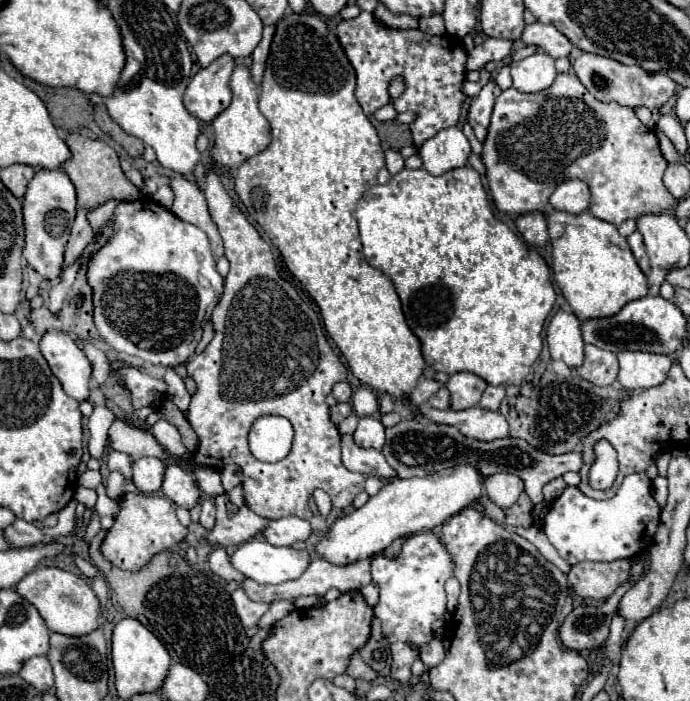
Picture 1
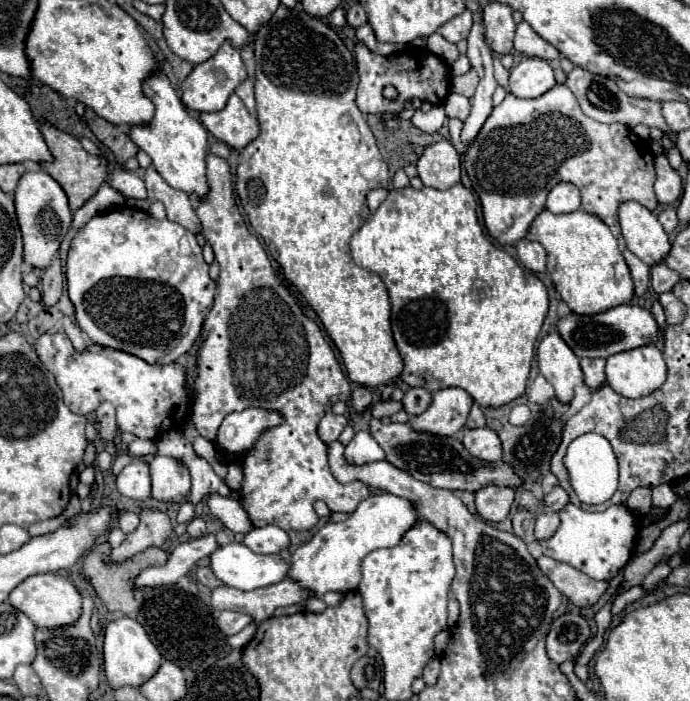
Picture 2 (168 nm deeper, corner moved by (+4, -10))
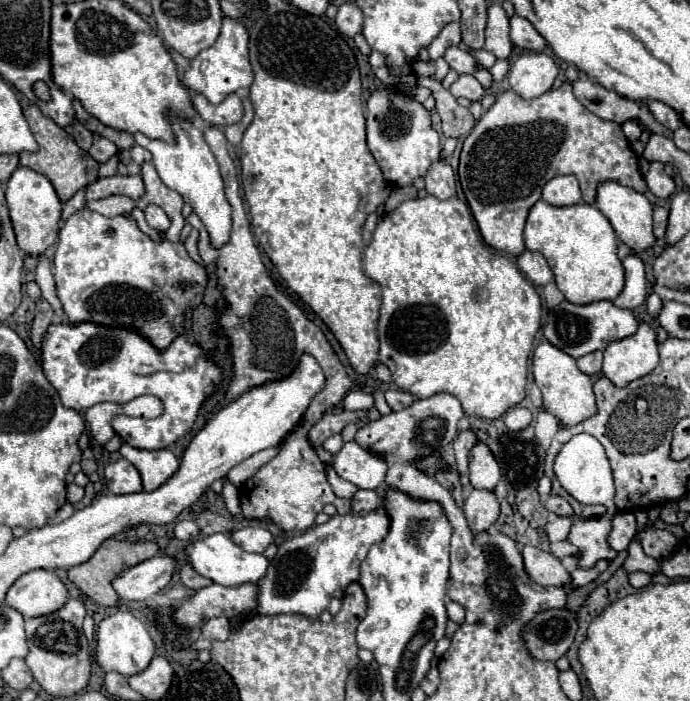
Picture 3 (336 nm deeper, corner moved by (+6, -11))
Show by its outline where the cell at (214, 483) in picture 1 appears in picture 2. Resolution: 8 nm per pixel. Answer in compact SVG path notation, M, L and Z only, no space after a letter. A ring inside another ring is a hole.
M210 493L208 495L208 507L210 507L210 513L216 515L230 531L234 531L234 533L252 531L252 523L250 523L250 519L248 519L248 515L242 509L238 499L230 499L230 497L222 497L218 493Z

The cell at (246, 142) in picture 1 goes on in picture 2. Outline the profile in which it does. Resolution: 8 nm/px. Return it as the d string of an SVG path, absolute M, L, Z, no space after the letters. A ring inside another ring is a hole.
M236 93L230 95L222 111L202 113L200 121L212 137L226 143L234 151L242 151L250 141L254 141L260 135L258 119L248 113L246 105Z

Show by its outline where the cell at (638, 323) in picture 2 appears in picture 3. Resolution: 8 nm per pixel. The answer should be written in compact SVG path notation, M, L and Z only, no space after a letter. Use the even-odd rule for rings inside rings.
M564 300L554 310L548 312L548 318L544 324L544 336L552 346L560 348L562 352L570 354L572 358L580 358L594 350L604 350L614 340L632 336L636 332L636 328L638 328L638 320L634 318L634 314L626 312L622 308L616 308L608 300L600 300L600 302L592 302L592 304L584 304L584 306Z

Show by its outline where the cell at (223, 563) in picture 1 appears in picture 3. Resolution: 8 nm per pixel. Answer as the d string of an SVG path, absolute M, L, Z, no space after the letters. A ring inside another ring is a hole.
M184 564L182 568L180 568L180 580L182 580L182 584L184 586L188 586L188 588L192 588L192 590L200 590L200 588L204 588L204 586L210 586L212 582L208 580L208 578L204 578L204 576L200 576L198 572L194 572L192 568L190 568L190 564Z

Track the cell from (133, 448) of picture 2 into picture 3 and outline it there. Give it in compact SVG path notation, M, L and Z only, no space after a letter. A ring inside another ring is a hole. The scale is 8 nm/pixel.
M122 444L120 454L136 466L142 476L142 486L146 492L162 486L176 470L178 460L170 450L138 450L128 444Z

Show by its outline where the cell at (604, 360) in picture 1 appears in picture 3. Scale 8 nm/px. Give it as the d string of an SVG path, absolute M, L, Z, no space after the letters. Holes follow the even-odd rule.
M590 352L582 358L576 360L578 362L578 368L588 374L588 376L596 376L600 370L602 370L602 352Z

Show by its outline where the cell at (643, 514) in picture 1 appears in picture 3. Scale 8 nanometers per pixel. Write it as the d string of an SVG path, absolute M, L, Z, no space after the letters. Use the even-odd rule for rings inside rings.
M608 508L608 512L602 518L592 518L592 520L580 520L576 516L572 516L572 530L568 540L578 546L580 550L580 566L582 568L590 568L594 566L596 560L606 558L606 560L614 560L616 552L608 546L606 536L612 528L612 516L616 514L616 508Z

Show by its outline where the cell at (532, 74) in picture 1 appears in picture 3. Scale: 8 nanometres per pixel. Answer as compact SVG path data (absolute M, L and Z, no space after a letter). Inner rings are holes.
M526 52L520 54L516 62L512 62L508 84L522 98L536 98L552 88L556 76L558 66L552 56L546 52Z

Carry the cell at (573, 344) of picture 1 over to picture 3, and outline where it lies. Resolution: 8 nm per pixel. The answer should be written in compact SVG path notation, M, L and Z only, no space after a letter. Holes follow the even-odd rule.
M542 342L532 354L532 374L536 386L542 390L542 408L554 414L564 428L570 428L594 416L596 398L592 390L592 378L578 370L576 360L572 356L554 348L550 342Z

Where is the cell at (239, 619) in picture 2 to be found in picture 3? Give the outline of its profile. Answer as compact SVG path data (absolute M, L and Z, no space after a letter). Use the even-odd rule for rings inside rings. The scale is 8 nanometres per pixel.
M210 618L202 626L202 632L200 632L198 640L194 640L190 644L190 648L194 648L194 650L210 650L214 640L226 640L228 634L230 634L228 618Z

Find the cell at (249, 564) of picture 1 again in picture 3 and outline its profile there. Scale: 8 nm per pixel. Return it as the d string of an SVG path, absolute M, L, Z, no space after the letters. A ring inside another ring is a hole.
M210 534L206 538L198 538L194 542L190 542L186 548L184 548L186 556L188 556L188 562L190 566L204 578L210 578L212 582L216 584L222 584L222 586L240 586L240 584L246 584L246 582L258 582L264 574L266 574L266 568L268 568L268 560L262 556L262 554L250 554L250 552L244 552L242 548L238 548L228 534Z

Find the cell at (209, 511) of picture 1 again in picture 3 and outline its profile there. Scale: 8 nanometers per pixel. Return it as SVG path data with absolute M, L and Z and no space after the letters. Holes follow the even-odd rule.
M180 520L174 526L174 538L178 538L178 540L186 540L186 542L196 540L198 538L198 532L200 530L198 530L196 522L192 522L192 520Z

